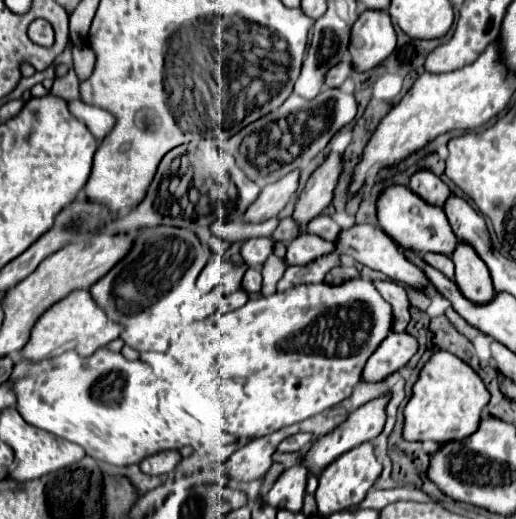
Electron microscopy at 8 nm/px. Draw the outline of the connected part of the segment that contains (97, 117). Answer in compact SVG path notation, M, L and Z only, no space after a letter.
M74 100L74 102L68 102L70 106L70 112L78 116L78 120L82 120L88 130L98 138L98 140L104 140L110 130L116 126L116 118L112 112L104 110L104 108L98 108L98 106L92 106L92 104L84 104L80 100Z

